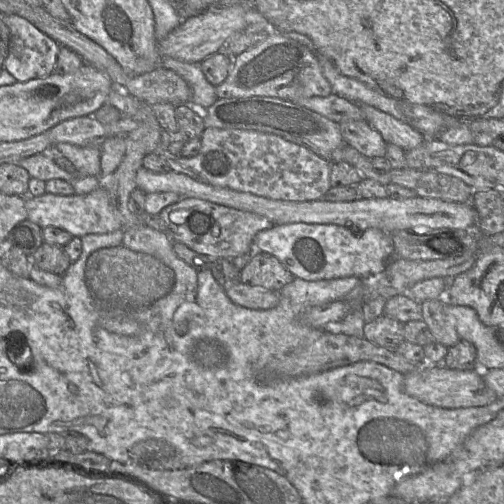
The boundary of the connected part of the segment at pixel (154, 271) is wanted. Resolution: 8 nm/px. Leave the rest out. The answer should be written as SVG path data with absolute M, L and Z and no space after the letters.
M121 244L93 252L86 262L85 279L88 288L97 298L99 309L125 315L126 310L150 307L169 294L175 285L175 272L158 258L133 251Z

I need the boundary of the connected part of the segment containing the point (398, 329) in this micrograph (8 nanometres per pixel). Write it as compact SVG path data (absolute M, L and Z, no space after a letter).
M382 315L365 323L363 338L377 346L395 350L404 341L404 324Z

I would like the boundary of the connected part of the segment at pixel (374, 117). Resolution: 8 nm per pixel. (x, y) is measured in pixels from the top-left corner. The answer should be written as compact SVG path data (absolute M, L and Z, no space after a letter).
M358 105L365 120L381 134L386 144L395 144L408 151L424 141L423 135L405 121L398 120L371 105Z

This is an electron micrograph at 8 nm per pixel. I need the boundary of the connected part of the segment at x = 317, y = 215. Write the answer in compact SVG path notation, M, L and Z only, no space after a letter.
M143 166L137 171L136 185L138 189L146 194L174 192L184 198L197 198L237 210L262 215L274 225L292 223L335 224L346 227L353 233L360 233L366 229L375 228L387 234L408 230L433 230L442 228L472 230L475 227L477 228L477 212L471 202L454 203L418 196L408 199L358 199L352 202L272 200L247 192L216 187L188 175L173 171L155 173Z

